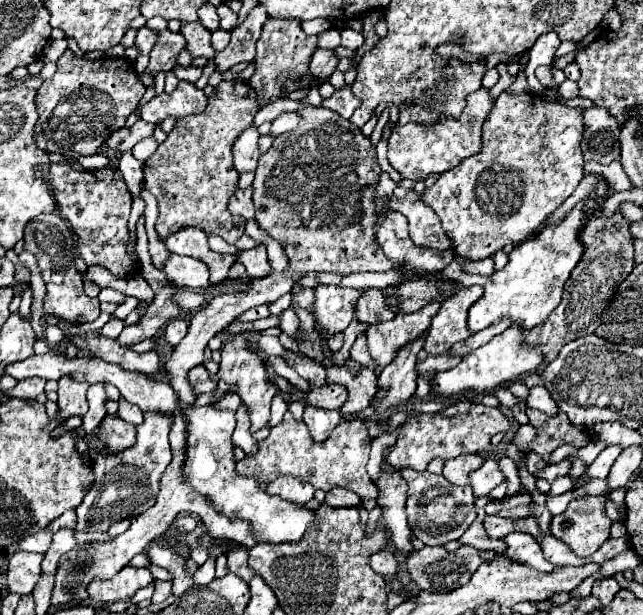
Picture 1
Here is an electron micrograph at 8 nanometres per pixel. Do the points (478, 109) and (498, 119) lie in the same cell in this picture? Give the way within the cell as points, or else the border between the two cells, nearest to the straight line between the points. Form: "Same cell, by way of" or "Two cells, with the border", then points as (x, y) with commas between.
Two cells, with the border (440, 173), (456, 168), (463, 160), (480, 152), (482, 148), (482, 125), (493, 107), (494, 100)

